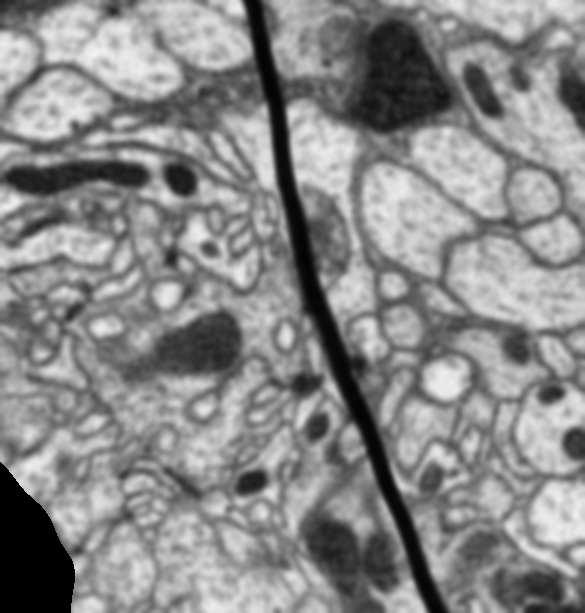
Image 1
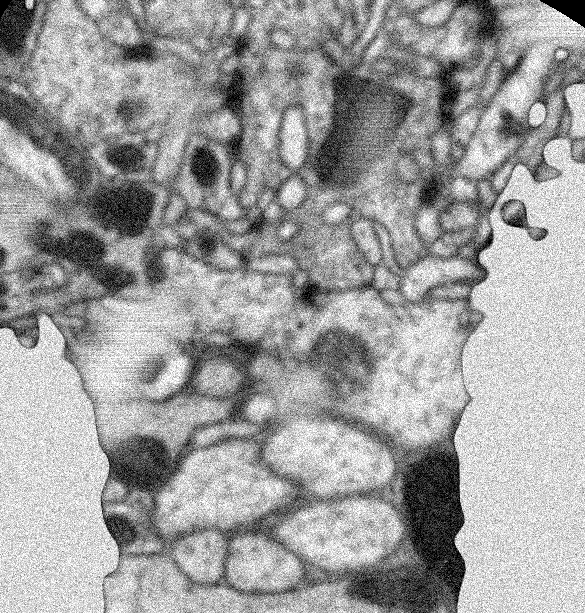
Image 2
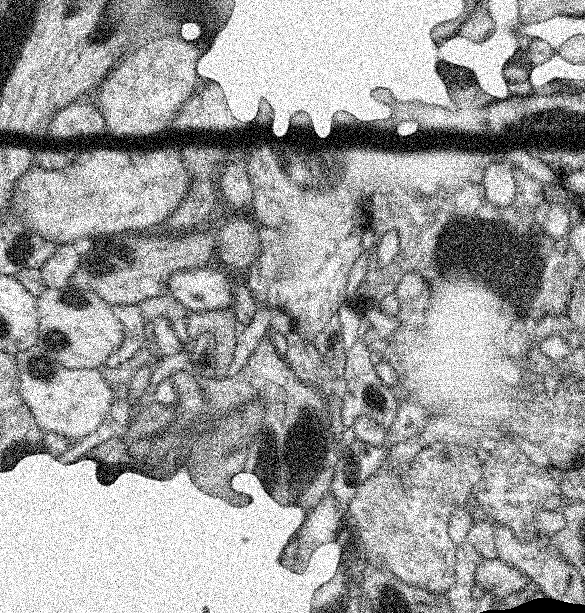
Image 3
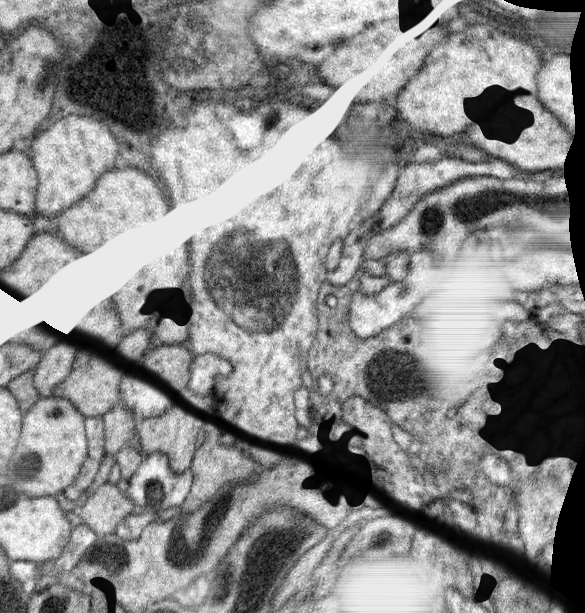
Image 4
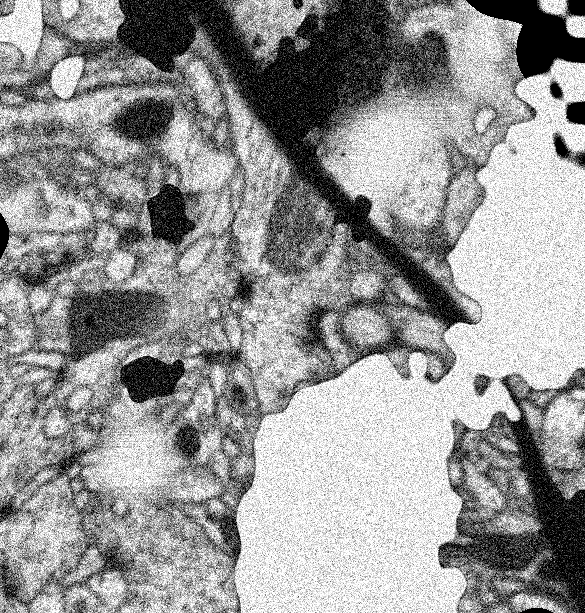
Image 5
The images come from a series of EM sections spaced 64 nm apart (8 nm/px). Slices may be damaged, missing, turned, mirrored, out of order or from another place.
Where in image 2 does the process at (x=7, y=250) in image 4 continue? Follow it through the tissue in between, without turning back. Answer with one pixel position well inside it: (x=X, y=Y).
(x=200, y=558)

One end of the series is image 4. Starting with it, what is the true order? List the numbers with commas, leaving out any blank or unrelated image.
4, 1, 3, 5, 2

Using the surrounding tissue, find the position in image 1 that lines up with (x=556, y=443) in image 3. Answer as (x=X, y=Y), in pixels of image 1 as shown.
(x=72, y=524)

